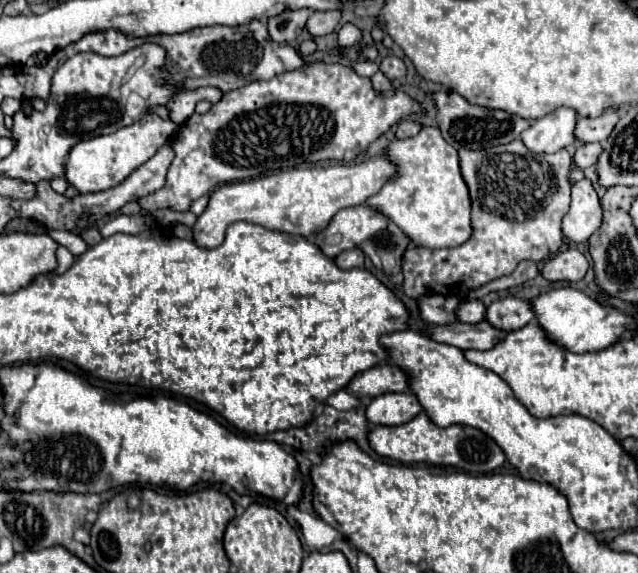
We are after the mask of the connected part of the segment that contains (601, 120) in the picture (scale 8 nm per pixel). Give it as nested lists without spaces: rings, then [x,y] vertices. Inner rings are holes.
[[[609,107],[605,109],[599,117],[579,117],[577,119],[577,127],[575,127],[575,137],[583,143],[593,143],[593,141],[605,141],[613,127],[617,125],[619,119],[619,109],[617,107]]]

